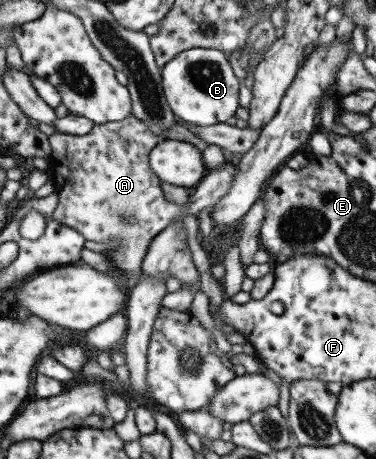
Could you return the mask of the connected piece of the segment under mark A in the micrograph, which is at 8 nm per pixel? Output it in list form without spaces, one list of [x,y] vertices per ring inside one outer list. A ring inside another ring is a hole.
[[[130,115],[128,117],[124,117],[124,119],[120,121],[108,121],[107,123],[102,123],[100,125],[94,125],[90,128],[90,131],[85,134],[78,135],[64,135],[64,133],[54,133],[47,136],[50,156],[47,157],[47,161],[49,163],[49,171],[50,175],[52,175],[52,185],[54,185],[54,190],[56,191],[56,195],[58,195],[58,200],[56,200],[56,206],[54,206],[54,211],[51,213],[51,218],[53,221],[56,221],[58,224],[64,225],[80,233],[80,236],[85,241],[93,241],[96,243],[107,243],[111,239],[118,239],[120,243],[115,249],[112,251],[102,252],[103,255],[106,256],[107,260],[114,264],[114,268],[124,276],[124,287],[128,290],[132,288],[137,281],[141,278],[141,266],[144,255],[146,254],[148,244],[150,241],[158,234],[162,229],[165,229],[166,226],[171,224],[174,220],[179,221],[178,217],[184,213],[184,215],[197,215],[200,209],[204,209],[204,207],[210,207],[222,194],[226,194],[228,188],[230,187],[230,182],[232,182],[232,174],[234,174],[234,166],[235,164],[228,164],[224,169],[220,169],[220,171],[209,171],[206,173],[202,179],[198,181],[196,187],[192,189],[189,193],[188,198],[186,198],[186,202],[184,204],[176,204],[169,201],[166,201],[164,198],[161,189],[158,188],[159,182],[154,177],[148,163],[148,152],[159,142],[161,141],[156,135],[152,135],[150,131],[148,131],[148,127],[142,123],[142,121],[138,121],[136,117]]]

